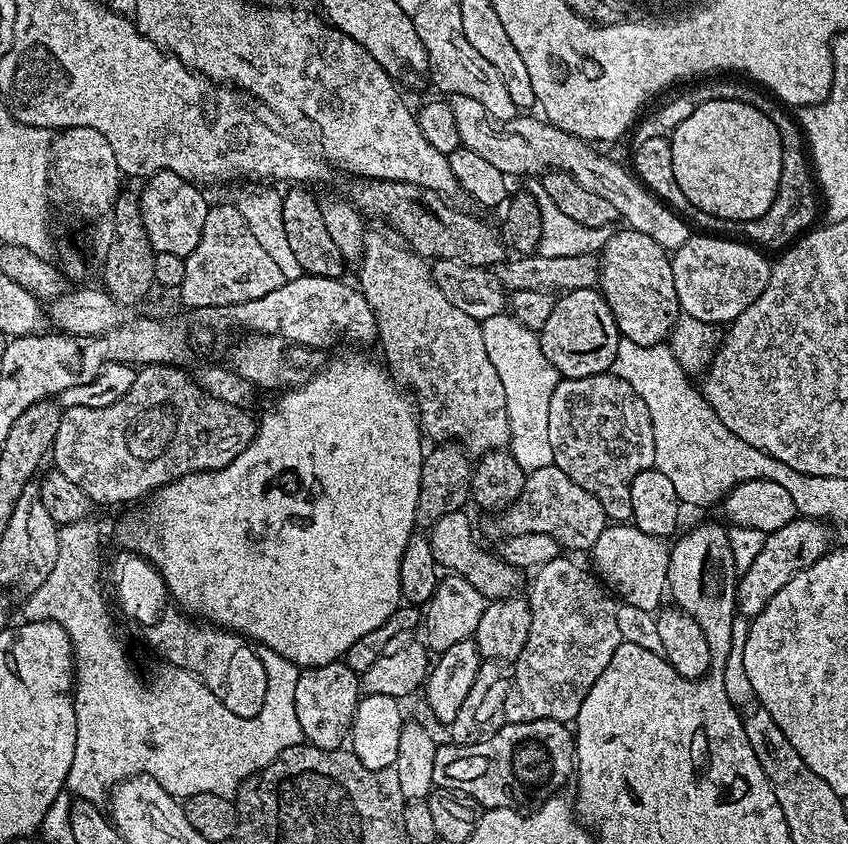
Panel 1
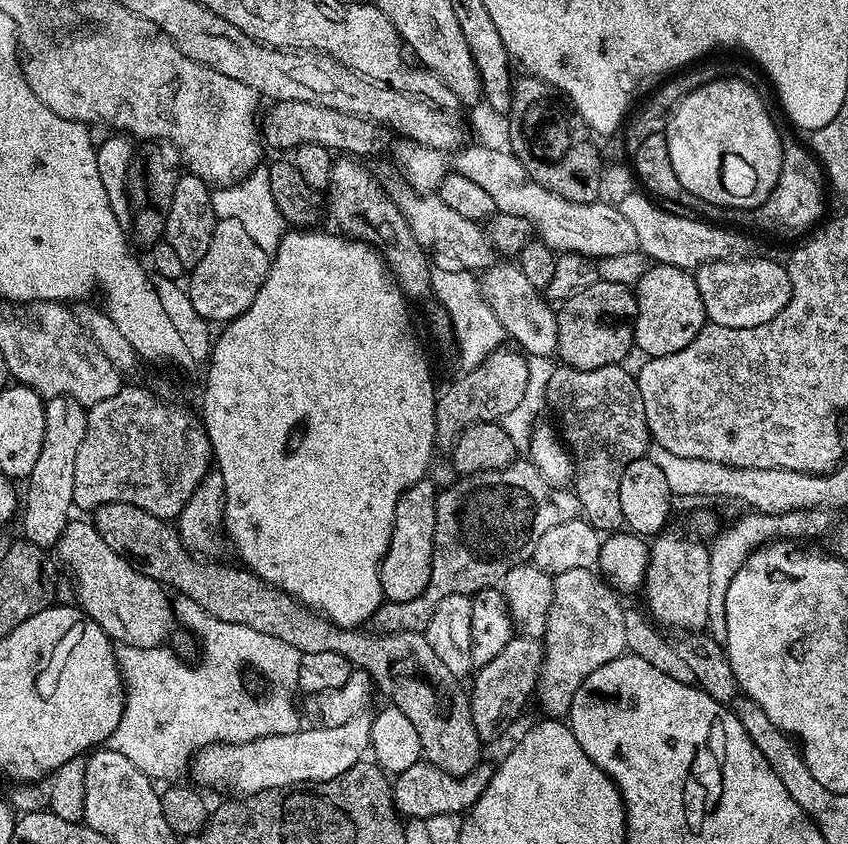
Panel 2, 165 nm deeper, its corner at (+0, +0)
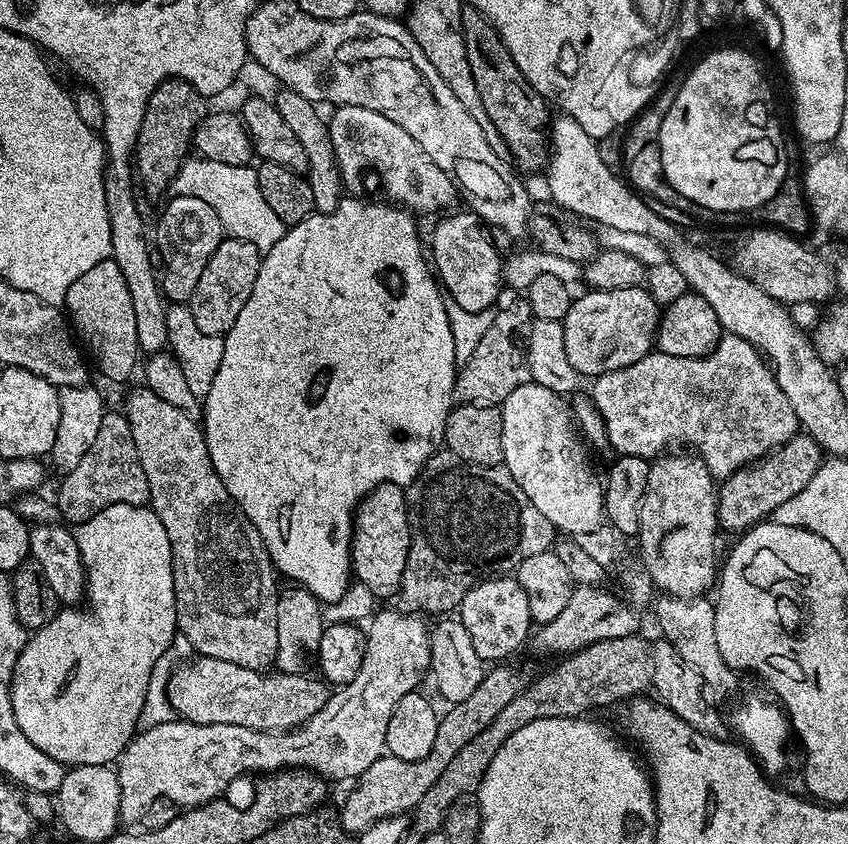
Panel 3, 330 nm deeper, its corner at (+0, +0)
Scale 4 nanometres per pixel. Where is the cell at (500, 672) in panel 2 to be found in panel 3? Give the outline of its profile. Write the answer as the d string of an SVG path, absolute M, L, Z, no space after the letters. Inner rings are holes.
M643 566L624 568L620 572L620 584L624 587L624 600L619 600L612 592L607 592L607 587L582 584L573 587L570 602L554 622L546 622L535 629L531 637L531 647L536 647L540 652L560 652L571 654L590 646L594 642L602 642L606 638L622 638L641 631L640 611L651 605L654 600L654 585L650 574Z

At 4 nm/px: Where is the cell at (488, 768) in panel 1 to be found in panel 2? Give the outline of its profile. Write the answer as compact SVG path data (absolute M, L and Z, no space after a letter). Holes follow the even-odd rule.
M421 758L417 764L410 766L410 770L402 770L395 777L392 785L392 798L397 813L404 818L428 820L434 814L450 814L451 812L464 814L484 793L492 774L493 769L487 768L487 763L482 762L470 774L451 776L446 774L446 770L440 770L438 766Z

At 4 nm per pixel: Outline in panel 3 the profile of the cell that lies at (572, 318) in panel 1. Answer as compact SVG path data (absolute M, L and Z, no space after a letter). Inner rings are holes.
M647 287L602 290L601 292L588 290L585 293L585 296L577 295L573 299L569 312L562 321L566 338L566 358L570 358L570 366L574 366L577 374L581 377L595 378L607 372L622 370L653 351L662 308Z

